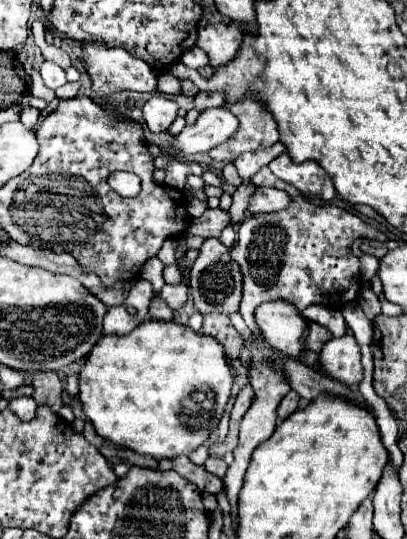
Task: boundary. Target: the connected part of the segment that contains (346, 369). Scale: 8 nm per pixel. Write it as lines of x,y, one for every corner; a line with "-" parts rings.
346,332
340,338
332,338
320,356
320,364
324,364
324,374
348,384
356,386
362,380
362,352
356,342
356,336

